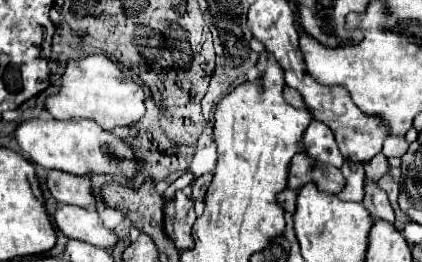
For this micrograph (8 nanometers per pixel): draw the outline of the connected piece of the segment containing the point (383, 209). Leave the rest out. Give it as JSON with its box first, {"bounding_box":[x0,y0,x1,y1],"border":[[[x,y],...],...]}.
{"bounding_box":[364,182,394,222],"border":[[[368,182],[364,186],[364,208],[372,214],[372,218],[382,218],[394,222],[394,208],[388,200],[388,194],[378,186],[378,182]]]}

